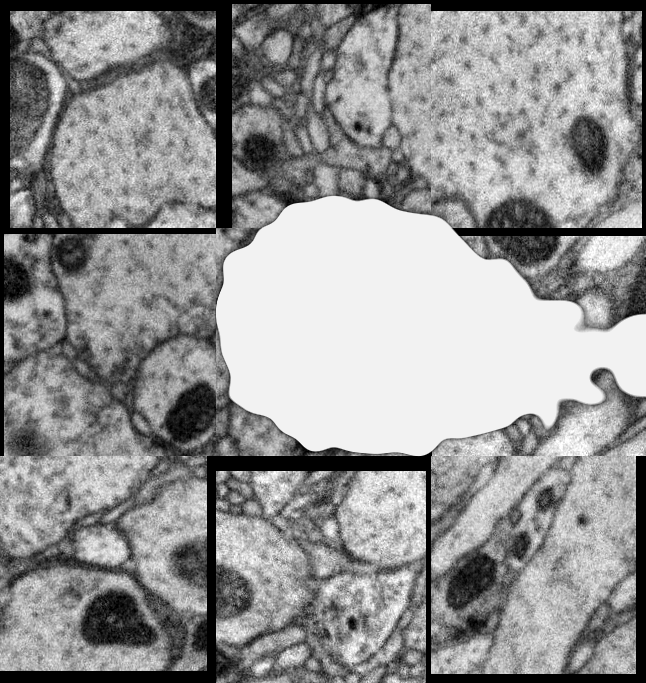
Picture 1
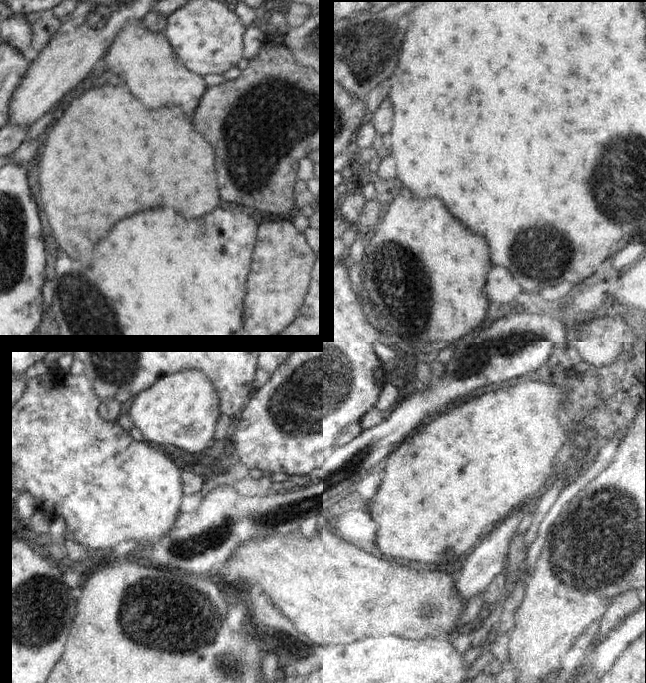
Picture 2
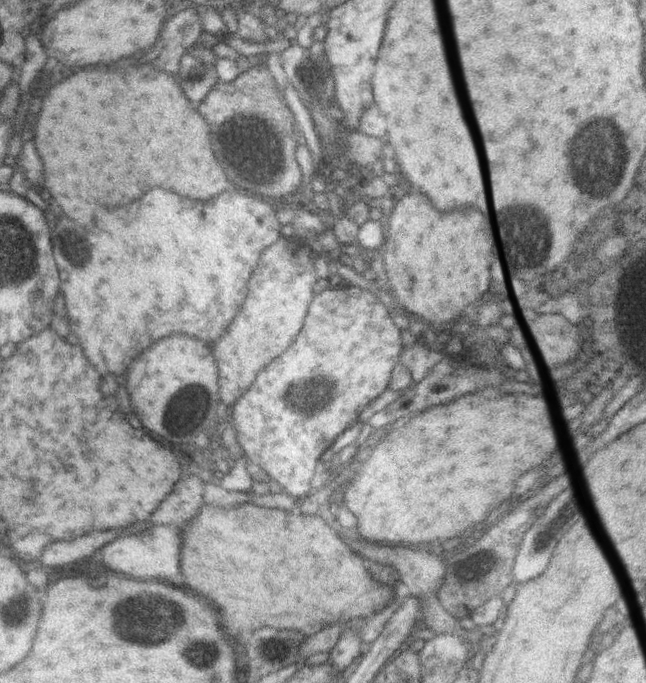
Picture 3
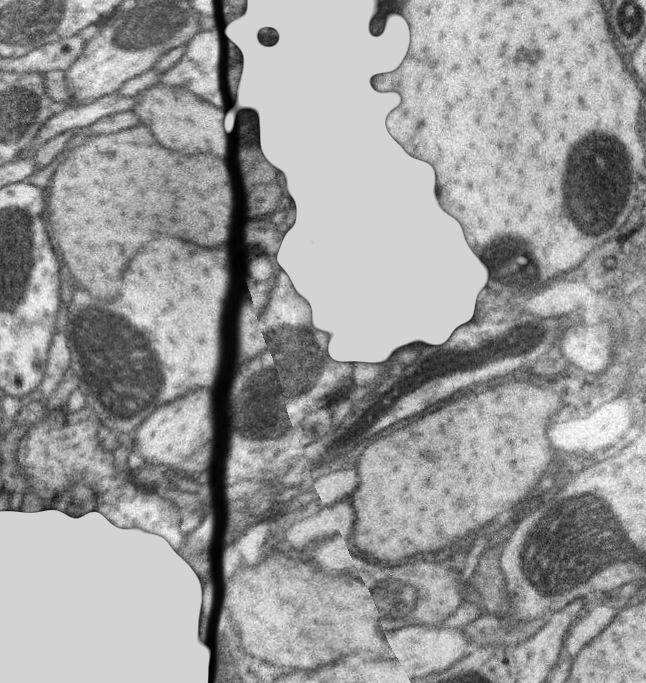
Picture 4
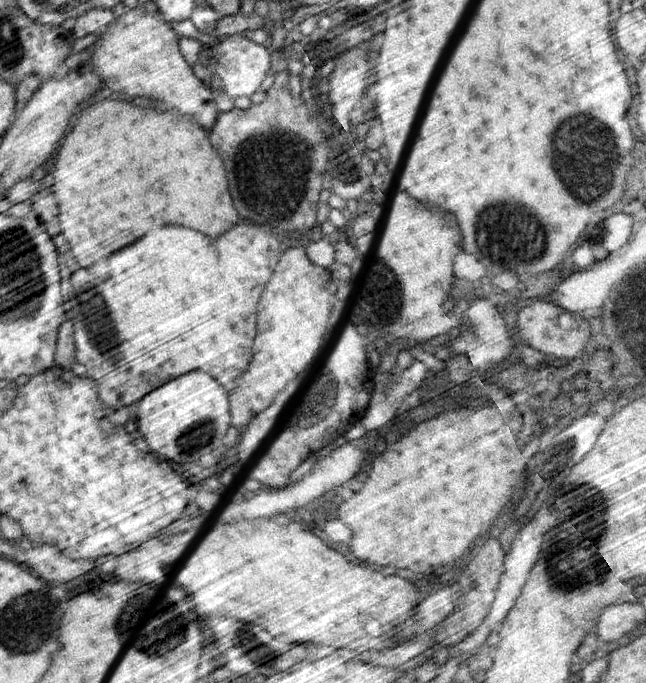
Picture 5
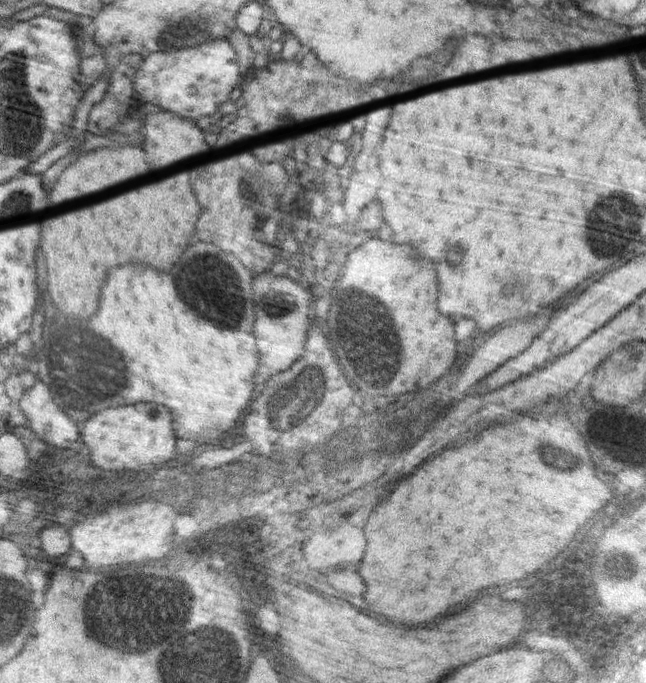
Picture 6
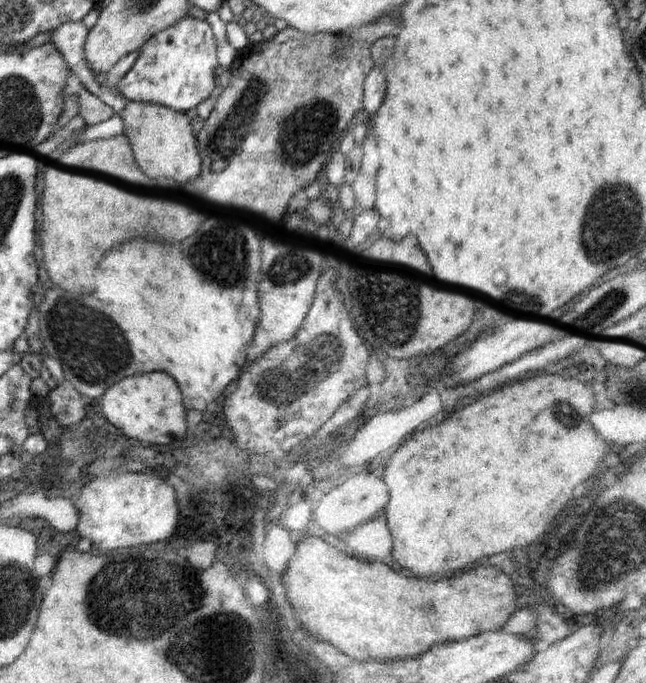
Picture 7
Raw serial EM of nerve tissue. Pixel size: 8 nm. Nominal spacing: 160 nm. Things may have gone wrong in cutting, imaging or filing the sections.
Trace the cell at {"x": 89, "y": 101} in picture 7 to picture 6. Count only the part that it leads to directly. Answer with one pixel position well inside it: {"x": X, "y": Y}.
{"x": 122, "y": 102}

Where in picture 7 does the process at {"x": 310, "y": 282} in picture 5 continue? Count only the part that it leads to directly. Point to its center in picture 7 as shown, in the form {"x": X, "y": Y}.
{"x": 292, "y": 267}

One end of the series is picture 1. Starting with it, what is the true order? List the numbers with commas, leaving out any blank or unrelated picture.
1, 3, 5, 2, 4, 7, 6

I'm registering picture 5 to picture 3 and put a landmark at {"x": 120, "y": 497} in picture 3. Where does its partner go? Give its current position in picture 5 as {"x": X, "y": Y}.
{"x": 130, "y": 516}

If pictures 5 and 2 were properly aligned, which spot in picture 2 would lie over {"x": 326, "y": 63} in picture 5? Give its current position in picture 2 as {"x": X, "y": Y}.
{"x": 338, "y": 62}

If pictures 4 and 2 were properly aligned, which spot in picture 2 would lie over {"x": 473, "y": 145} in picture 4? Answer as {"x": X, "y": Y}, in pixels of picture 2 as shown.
{"x": 508, "y": 154}

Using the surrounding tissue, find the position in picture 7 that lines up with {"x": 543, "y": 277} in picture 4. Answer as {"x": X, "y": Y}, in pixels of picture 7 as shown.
{"x": 549, "y": 303}

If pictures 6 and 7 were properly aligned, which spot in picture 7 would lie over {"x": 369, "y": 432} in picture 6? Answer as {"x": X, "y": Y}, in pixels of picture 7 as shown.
{"x": 378, "y": 399}

